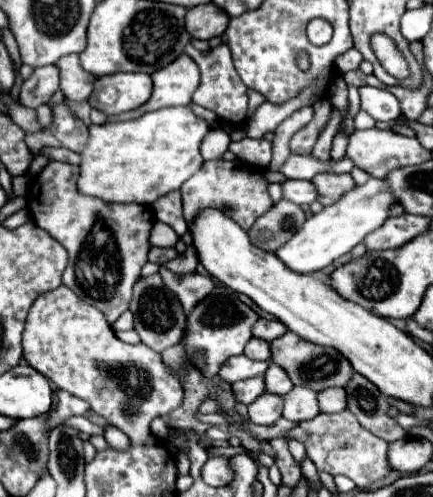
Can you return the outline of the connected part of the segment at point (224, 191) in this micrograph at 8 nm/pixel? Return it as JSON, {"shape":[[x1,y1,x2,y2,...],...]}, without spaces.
{"shape":[[223,159,203,163,203,167,189,181,183,183,181,195,183,195,185,219,189,223,199,209,219,207,231,219,235,219,245,231,249,231,249,227,255,223,255,219,261,217,265,211,269,211,269,207,273,205,273,201,267,193,267,181,265,181,263,171,253,169,241,161,223,161]]}

